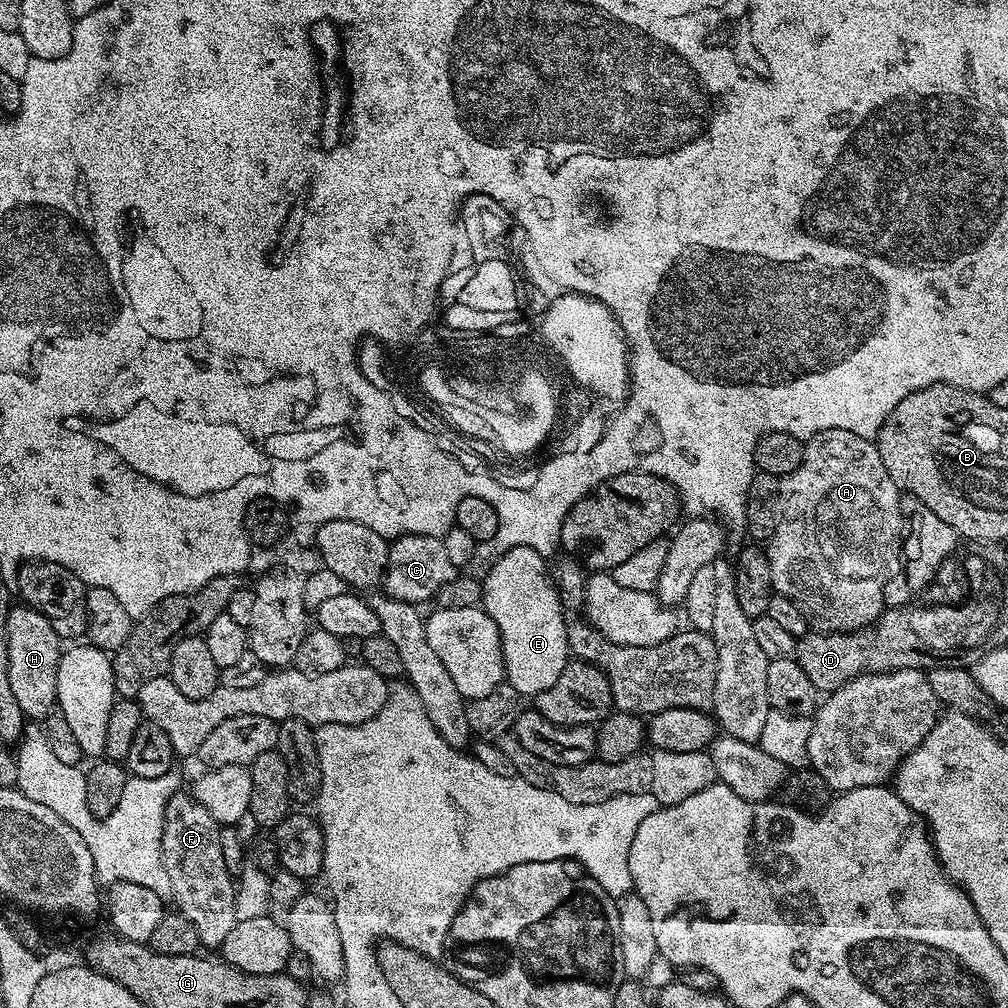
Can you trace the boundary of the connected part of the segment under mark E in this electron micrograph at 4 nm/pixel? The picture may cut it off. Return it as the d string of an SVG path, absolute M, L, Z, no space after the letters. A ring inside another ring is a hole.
M514 546L510 550L506 550L506 554L495 557L491 568L482 576L482 607L485 612L490 614L490 618L494 618L494 626L498 626L498 634L502 642L502 654L504 655L504 678L506 683L514 686L514 690L518 690L518 694L522 698L534 698L538 694L542 694L542 690L550 690L550 686L554 686L554 682L558 682L562 670L568 664L570 653L568 651L569 621L564 620L566 609L560 599L560 589L557 588L553 573L550 571L549 561L540 556L538 550L530 550L530 546Z

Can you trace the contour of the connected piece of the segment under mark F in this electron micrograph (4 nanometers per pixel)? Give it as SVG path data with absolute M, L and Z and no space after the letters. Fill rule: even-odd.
M180 790L178 793L170 798L166 804L165 821L162 822L162 838L161 838L161 852L162 852L162 866L166 868L167 877L170 878L170 886L173 887L171 899L176 902L174 904L175 911L181 912L186 918L190 918L190 922L194 922L194 930L198 934L201 945L205 949L212 948L212 950L219 949L222 942L226 942L226 934L230 934L230 930L234 930L236 925L236 885L234 883L234 876L228 870L224 858L222 858L222 847L219 841L219 830L221 825L217 824L215 818L206 810L206 806L202 806L194 799L187 791Z

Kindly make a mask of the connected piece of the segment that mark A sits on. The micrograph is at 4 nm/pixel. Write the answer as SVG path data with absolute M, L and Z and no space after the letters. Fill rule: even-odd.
M822 430L805 443L802 466L790 474L779 477L777 490L776 525L771 540L767 541L766 551L770 562L770 578L773 589L779 595L790 598L798 610L806 618L809 629L813 632L846 632L857 628L867 628L882 615L886 605L884 602L884 588L893 583L892 576L902 568L902 537L906 532L906 517L900 510L899 486L886 474L886 466L882 463L882 454L878 454L875 443L869 437L850 434L850 430Z

